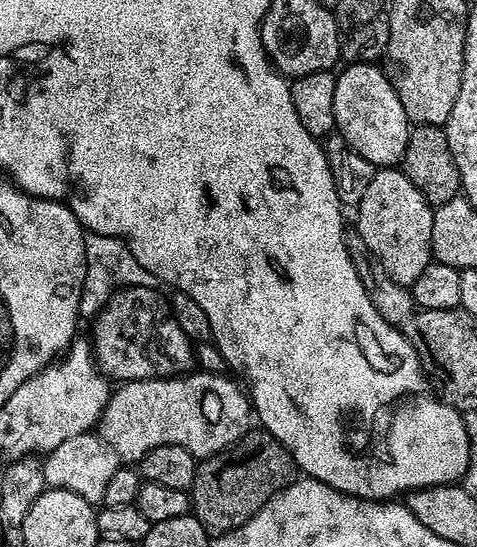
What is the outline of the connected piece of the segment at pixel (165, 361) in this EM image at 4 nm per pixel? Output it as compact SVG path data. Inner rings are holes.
M129 287L128 289L121 289L107 300L107 306L94 318L93 324L95 324L95 330L89 333L89 340L95 350L95 364L98 365L104 377L110 379L112 382L148 381L149 379L157 379L158 377L173 377L188 372L196 364L193 342L187 338L185 331L181 331L181 327L177 327L177 319L171 317L171 306L168 298L166 296L162 297L157 290L158 288L155 287Z

